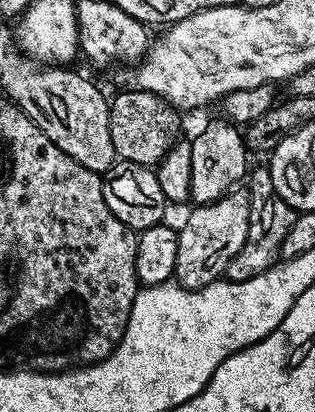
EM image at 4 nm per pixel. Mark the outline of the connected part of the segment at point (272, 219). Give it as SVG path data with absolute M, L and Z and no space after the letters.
M264 166L255 171L256 168L250 175L250 180L252 179L252 187L250 186L252 196L250 233L246 233L246 241L243 243L242 249L238 249L238 253L234 253L226 272L226 278L232 283L234 281L250 281L250 277L258 277L258 273L266 273L281 262L282 241L285 240L290 225L294 225L298 214L294 208L286 205L286 201L282 201L282 197L276 195L271 170Z

